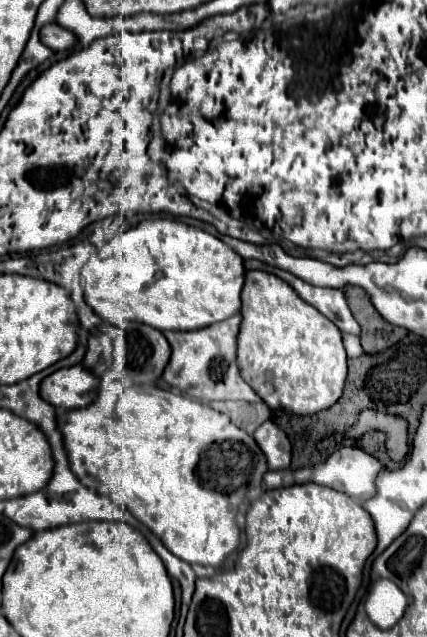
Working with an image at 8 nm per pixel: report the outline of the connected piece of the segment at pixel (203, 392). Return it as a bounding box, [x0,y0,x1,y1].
[162,313,262,401]

